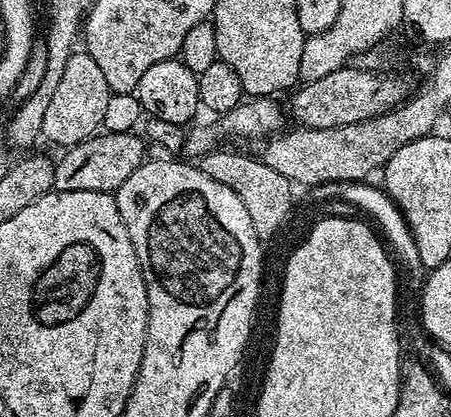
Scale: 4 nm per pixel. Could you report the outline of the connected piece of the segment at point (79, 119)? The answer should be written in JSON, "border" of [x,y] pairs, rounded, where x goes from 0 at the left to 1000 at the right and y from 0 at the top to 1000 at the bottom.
{"border":[[[188,120],[166,122],[142,158],[142,177],[135,180],[124,225],[109,240],[106,264],[98,271],[93,326],[131,345],[131,357],[144,360],[162,345],[220,324],[244,228],[244,209],[222,158],[213,158],[213,146]]]}

